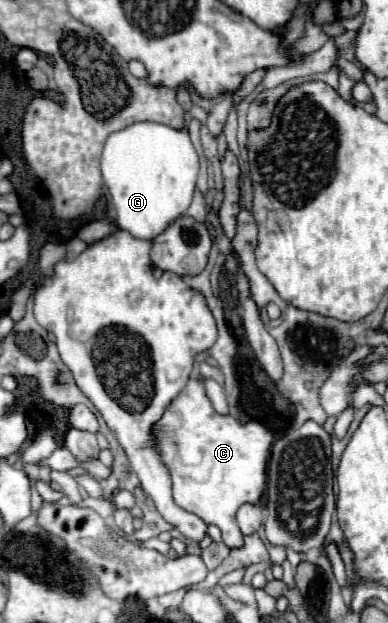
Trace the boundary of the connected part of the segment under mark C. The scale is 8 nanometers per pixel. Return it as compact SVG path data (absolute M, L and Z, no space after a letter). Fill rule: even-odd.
M191 378L183 392L169 404L163 418L155 424L155 444L161 452L171 478L173 478L173 498L187 512L197 514L205 524L215 524L221 530L223 542L229 548L243 546L243 534L235 522L235 512L245 502L259 502L267 484L267 462L271 456L273 434L261 422L241 424L233 416L221 416L213 410L201 378Z

